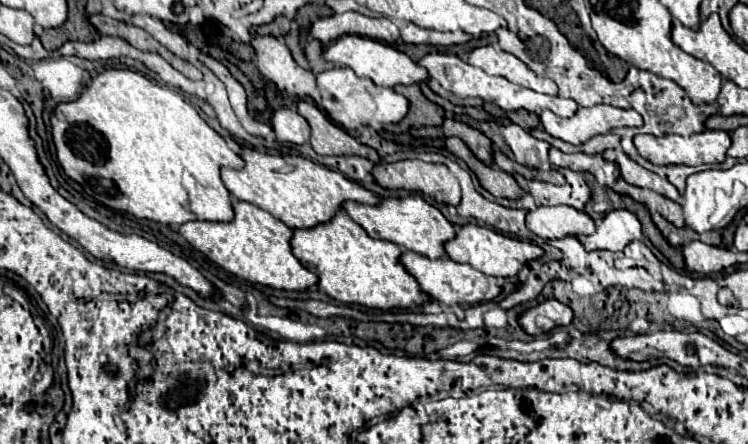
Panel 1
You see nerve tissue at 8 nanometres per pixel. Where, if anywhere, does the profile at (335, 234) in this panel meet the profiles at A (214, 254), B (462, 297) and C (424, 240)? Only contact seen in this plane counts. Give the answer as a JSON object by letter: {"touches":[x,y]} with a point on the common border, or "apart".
{"A":{"touches":[300,261]},"B":{"touches":[412,276]},"C":{"touches":[368,233]}}

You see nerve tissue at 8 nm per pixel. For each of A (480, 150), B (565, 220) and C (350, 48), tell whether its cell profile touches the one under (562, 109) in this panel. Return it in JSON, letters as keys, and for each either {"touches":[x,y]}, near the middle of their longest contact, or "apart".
{"A":"apart","B":"apart","C":{"touches":[421,66]}}

